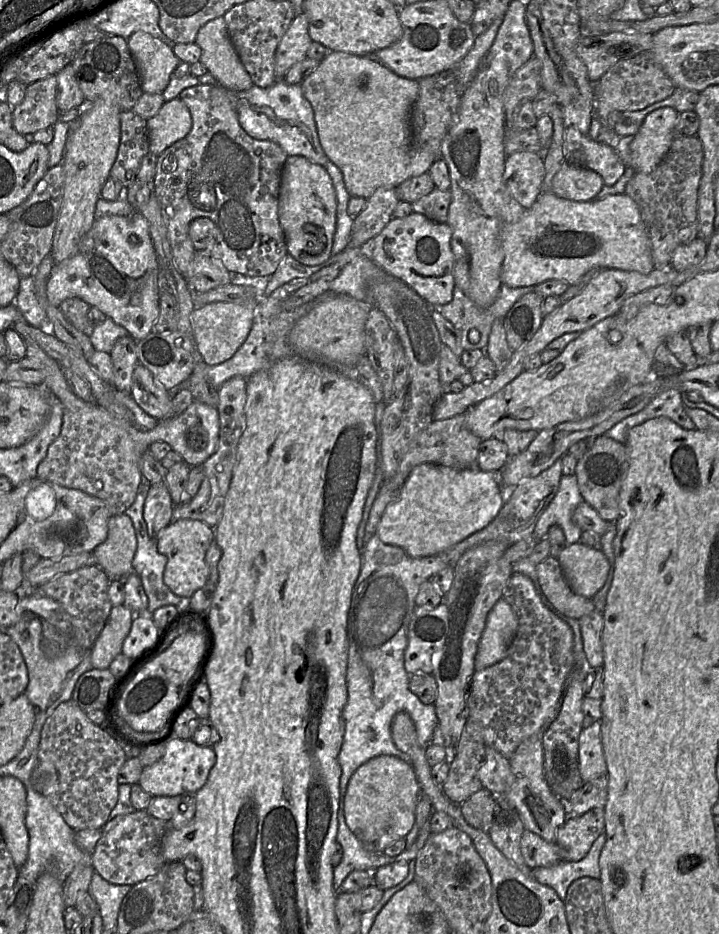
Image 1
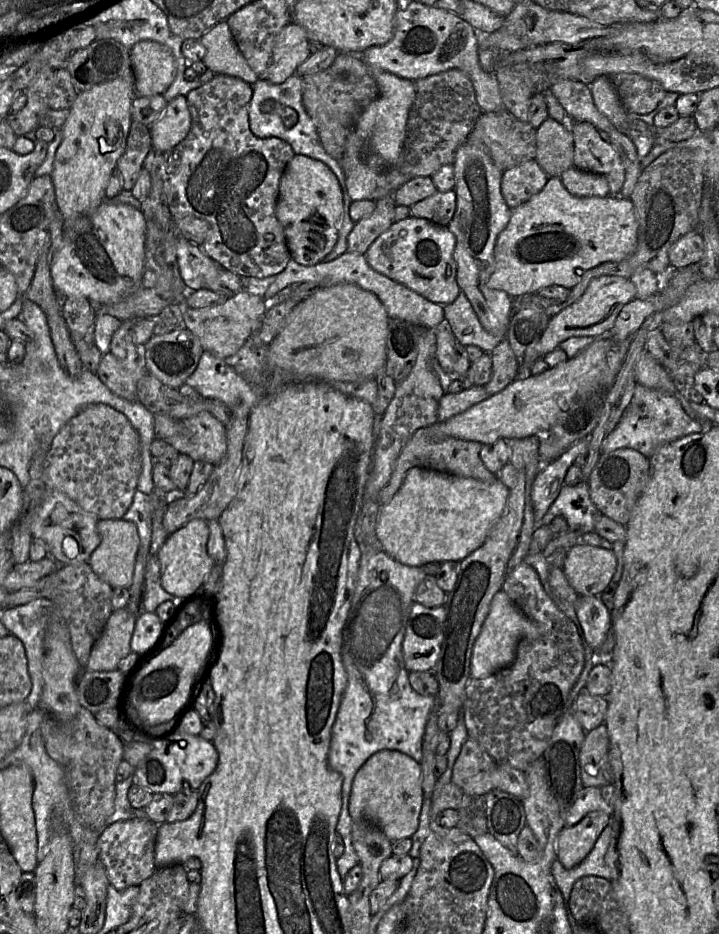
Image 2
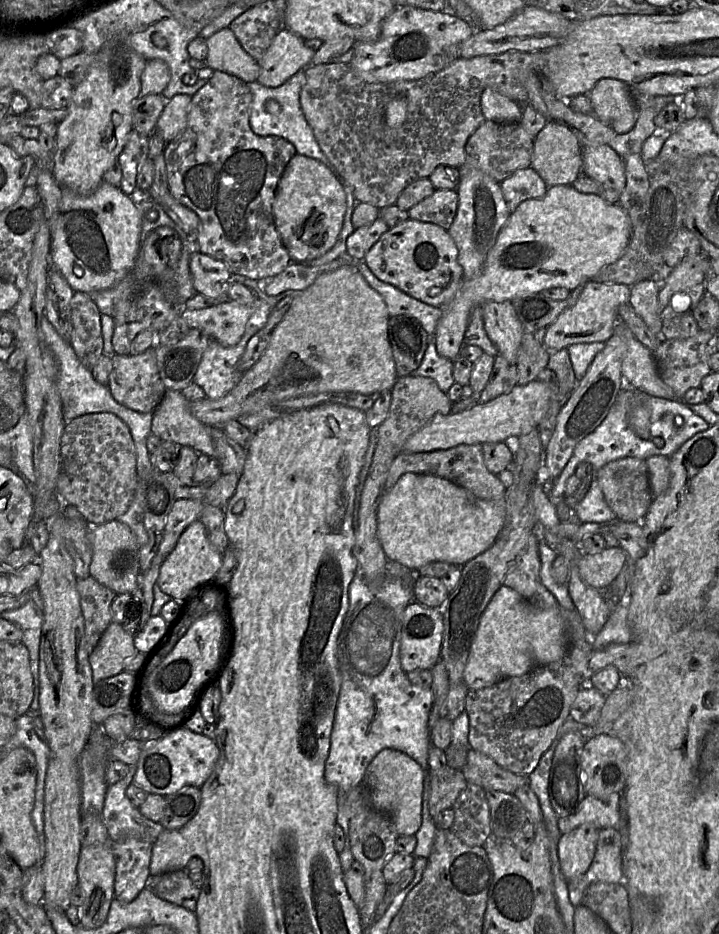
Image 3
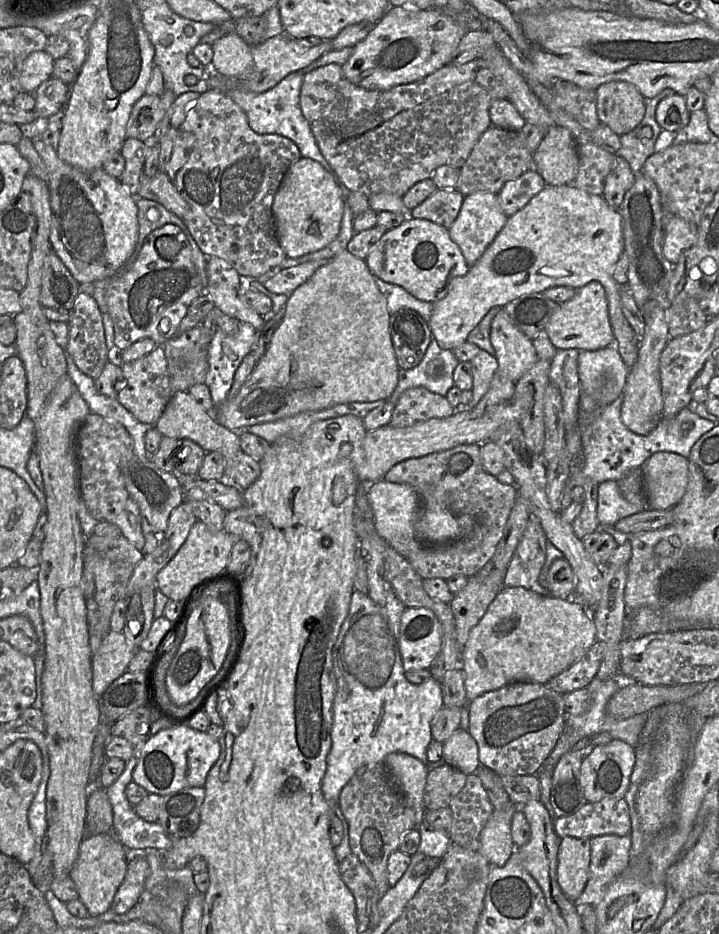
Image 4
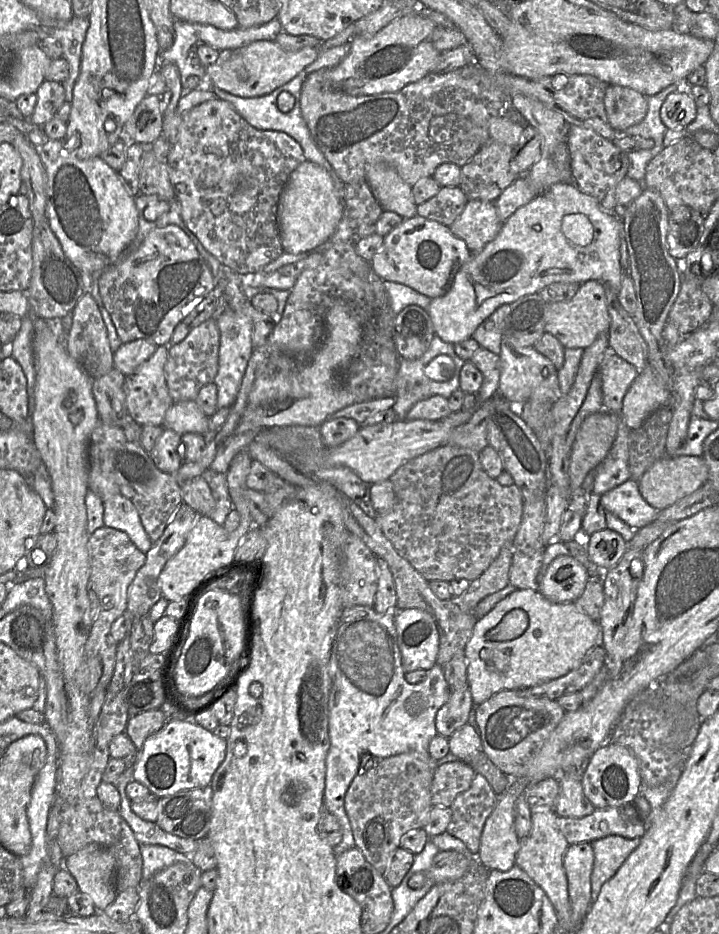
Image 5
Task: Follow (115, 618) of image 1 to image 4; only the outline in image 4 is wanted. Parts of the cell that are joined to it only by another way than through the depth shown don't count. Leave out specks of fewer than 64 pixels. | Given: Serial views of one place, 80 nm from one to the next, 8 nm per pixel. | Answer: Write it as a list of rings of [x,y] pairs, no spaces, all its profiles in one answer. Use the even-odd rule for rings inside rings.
[[[110,631],[105,636],[99,649],[92,655],[93,690],[98,699],[113,681],[128,671],[135,651],[123,632]]]

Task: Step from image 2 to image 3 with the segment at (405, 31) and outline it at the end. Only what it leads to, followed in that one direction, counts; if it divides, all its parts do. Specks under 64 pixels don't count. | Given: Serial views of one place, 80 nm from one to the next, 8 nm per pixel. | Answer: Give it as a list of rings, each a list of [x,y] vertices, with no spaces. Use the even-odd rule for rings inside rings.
[[[413,6],[397,7],[382,23],[381,33],[373,42],[358,42],[350,61],[352,70],[370,83],[418,80],[436,73],[460,58],[462,44],[475,32],[474,27],[453,13],[424,10]],[[486,88],[481,94],[481,109],[486,120],[499,123],[520,122],[523,109],[512,99]]]

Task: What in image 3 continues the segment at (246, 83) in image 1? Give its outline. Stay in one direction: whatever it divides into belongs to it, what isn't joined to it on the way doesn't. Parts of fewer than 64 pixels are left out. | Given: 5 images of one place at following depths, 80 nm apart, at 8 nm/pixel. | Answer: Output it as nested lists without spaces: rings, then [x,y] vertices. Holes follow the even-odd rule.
[[[224,28],[206,39],[208,54],[205,65],[214,71],[235,76],[245,83],[255,82],[260,66],[241,46],[233,31]]]

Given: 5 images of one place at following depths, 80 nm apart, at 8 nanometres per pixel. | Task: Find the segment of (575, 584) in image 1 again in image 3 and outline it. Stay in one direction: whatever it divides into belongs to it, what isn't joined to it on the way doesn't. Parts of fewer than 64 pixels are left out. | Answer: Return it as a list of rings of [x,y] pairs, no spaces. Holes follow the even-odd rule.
[[[620,546],[605,548],[597,554],[585,554],[577,561],[579,573],[581,578],[590,586],[595,587],[599,590],[605,590],[609,584],[615,579],[620,573],[621,569],[625,565],[627,560],[627,554]]]

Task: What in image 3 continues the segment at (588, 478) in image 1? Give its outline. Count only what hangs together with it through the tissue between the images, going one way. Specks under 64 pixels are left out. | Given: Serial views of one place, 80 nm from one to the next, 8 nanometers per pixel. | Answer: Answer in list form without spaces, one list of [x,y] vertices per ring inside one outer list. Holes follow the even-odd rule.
[[[625,457],[611,461],[596,470],[595,480],[602,489],[605,501],[618,520],[623,522],[639,522],[647,514],[653,496],[650,491],[645,460]]]

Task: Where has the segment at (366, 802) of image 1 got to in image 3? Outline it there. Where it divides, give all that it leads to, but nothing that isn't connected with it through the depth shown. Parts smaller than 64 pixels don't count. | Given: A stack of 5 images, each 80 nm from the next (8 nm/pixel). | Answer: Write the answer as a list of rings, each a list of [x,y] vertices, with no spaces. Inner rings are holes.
[[[391,748],[381,750],[366,769],[362,786],[367,802],[392,820],[399,836],[415,835],[420,828],[425,774],[414,759]]]

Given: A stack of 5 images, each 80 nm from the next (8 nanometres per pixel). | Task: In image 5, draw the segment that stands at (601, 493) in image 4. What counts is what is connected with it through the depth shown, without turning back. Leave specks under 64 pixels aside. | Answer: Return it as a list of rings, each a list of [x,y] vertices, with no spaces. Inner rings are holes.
[[[628,479],[601,496],[606,512],[615,514],[633,529],[643,528],[656,521],[659,510],[642,497],[638,483]]]

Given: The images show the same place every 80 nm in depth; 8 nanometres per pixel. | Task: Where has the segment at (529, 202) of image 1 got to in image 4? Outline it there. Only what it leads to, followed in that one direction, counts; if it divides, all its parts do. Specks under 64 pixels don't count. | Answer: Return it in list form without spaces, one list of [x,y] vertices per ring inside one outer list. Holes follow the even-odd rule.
[[[529,169],[503,185],[498,193],[501,209],[510,217],[539,194],[545,186],[542,176],[535,169]]]

